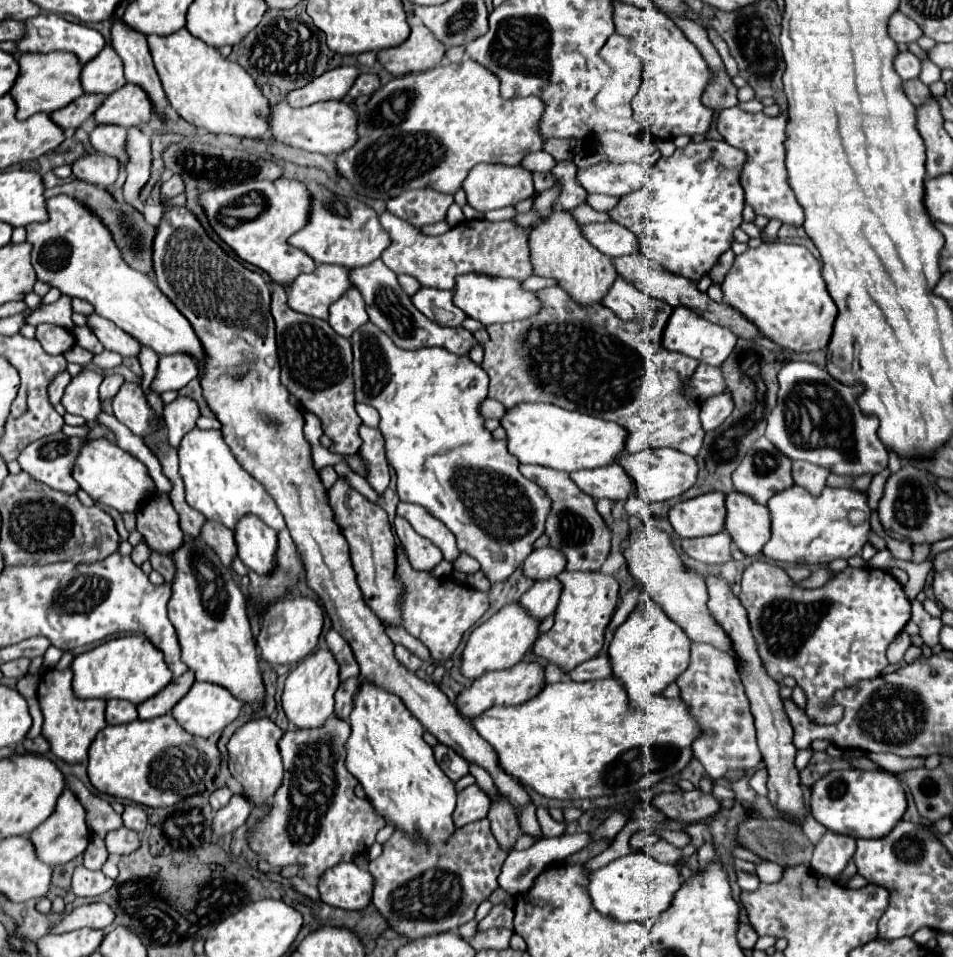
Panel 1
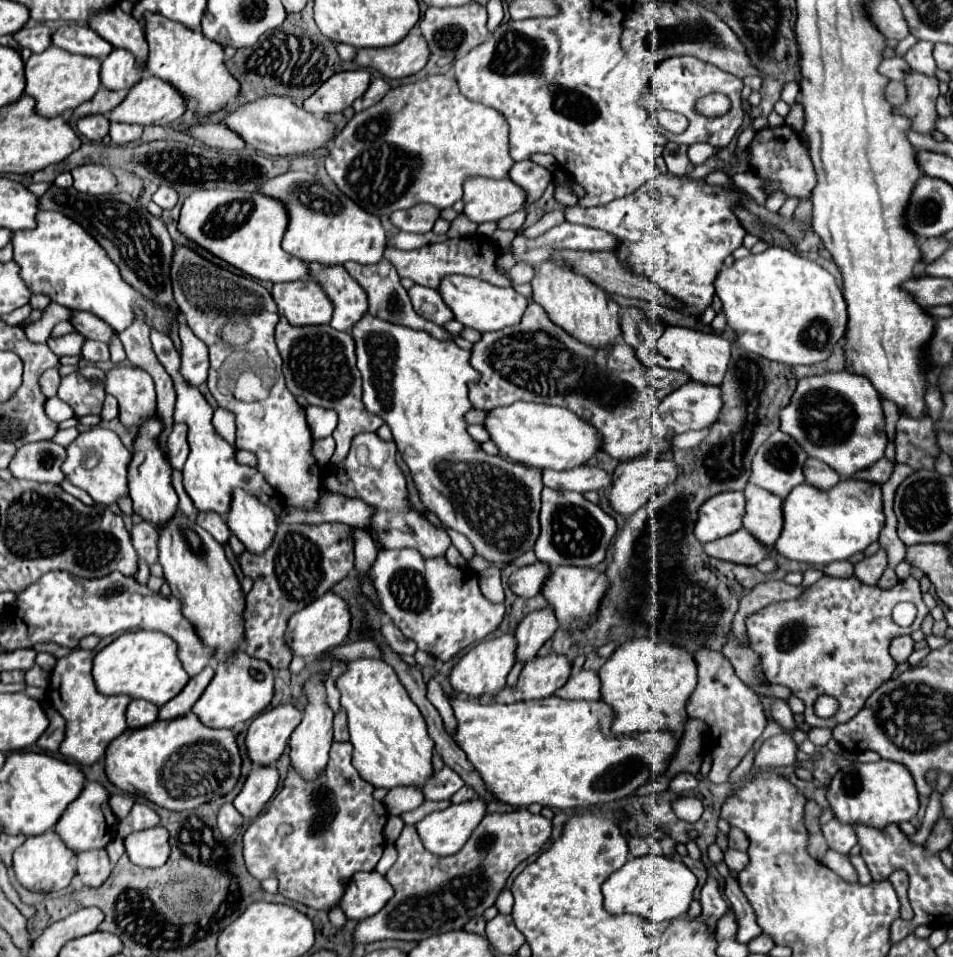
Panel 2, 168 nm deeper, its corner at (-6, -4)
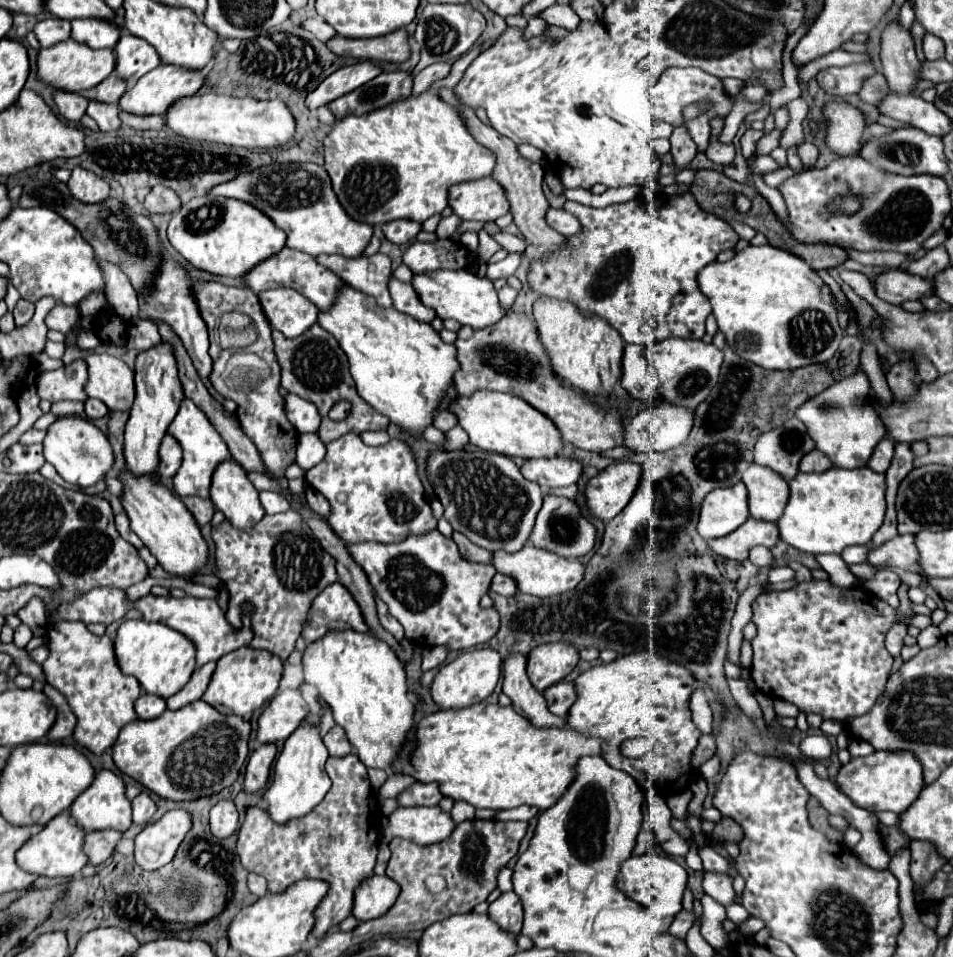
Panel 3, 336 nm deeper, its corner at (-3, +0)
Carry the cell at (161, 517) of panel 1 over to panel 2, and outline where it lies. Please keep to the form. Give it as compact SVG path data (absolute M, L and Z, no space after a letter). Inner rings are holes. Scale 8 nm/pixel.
M156 413L148 421L144 421L138 427L138 435L134 437L132 461L128 465L128 489L130 489L130 497L134 501L134 511L144 521L150 521L156 527L164 525L178 509L178 497L172 487L172 467L166 461L166 455L158 445L158 437L162 431L164 431L164 423L160 421L160 417Z

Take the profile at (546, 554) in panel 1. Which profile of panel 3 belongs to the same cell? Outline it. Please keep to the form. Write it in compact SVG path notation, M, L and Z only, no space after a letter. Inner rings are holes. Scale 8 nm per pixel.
M497 573L491 581L491 589L499 595L505 595L505 597L513 597L517 595L517 583L509 577L509 575L503 575L503 573Z

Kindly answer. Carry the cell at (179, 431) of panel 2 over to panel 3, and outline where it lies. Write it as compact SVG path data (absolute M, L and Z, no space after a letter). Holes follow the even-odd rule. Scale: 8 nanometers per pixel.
M169 433L163 437L161 449L159 449L159 475L163 479L163 483L171 489L171 479L177 473L177 469L181 467L181 445L175 437L171 437Z

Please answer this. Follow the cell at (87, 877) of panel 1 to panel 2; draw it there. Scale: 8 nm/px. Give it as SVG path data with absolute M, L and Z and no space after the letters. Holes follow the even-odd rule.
M92 849L78 853L78 877L86 887L102 885L112 871L106 849Z

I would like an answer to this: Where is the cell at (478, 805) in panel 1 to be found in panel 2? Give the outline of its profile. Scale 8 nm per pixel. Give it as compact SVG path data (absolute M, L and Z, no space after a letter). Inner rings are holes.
M466 801L450 805L444 811L434 811L418 821L416 833L424 847L436 855L454 855L468 841L472 829L486 815L484 801Z

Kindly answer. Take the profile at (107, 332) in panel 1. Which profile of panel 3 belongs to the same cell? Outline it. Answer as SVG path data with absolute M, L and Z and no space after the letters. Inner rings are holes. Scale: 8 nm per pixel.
M57 303L53 307L53 311L49 311L45 323L49 329L55 329L55 331L61 331L63 335L67 335L69 331L75 329L79 319L81 319L81 313L77 307L67 307L67 305Z

